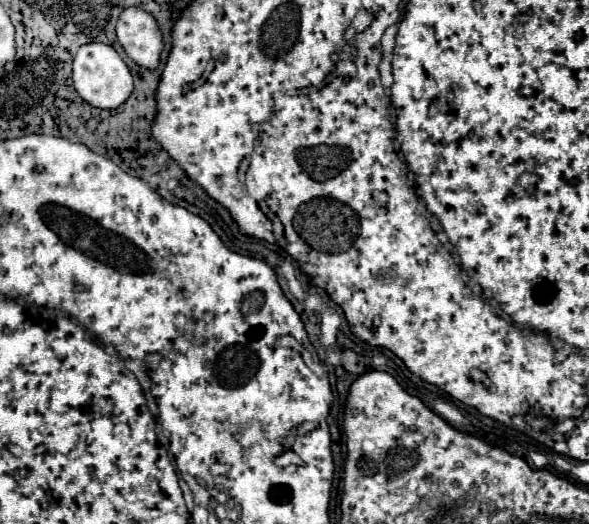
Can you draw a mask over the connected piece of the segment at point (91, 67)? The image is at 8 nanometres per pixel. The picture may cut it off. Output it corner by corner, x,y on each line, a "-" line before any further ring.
87,43
81,45
73,59
73,85
77,95
91,107
109,109
119,107
133,91
133,77
129,67
123,63
119,53
105,43

